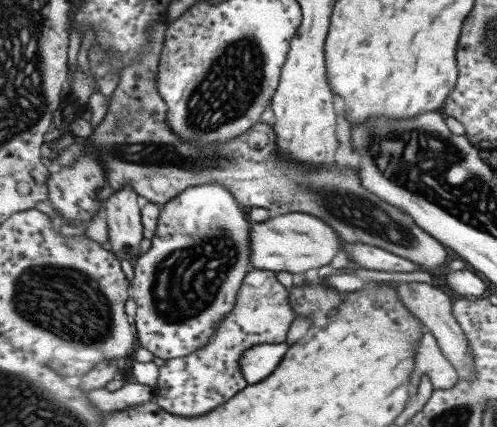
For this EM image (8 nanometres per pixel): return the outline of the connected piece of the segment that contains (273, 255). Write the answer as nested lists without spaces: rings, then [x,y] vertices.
[[[290,212],[285,214],[277,215],[276,217],[268,218],[266,221],[261,221],[260,223],[255,223],[253,226],[249,224],[249,243],[248,243],[248,257],[249,257],[249,267],[268,270],[268,271],[288,271],[288,273],[293,274],[296,277],[300,277],[304,271],[308,269],[318,269],[322,265],[328,265],[332,261],[333,257],[338,255],[340,251],[340,237],[336,233],[332,233],[333,229],[324,223],[324,221],[319,220],[317,217],[307,213],[300,212]]]

